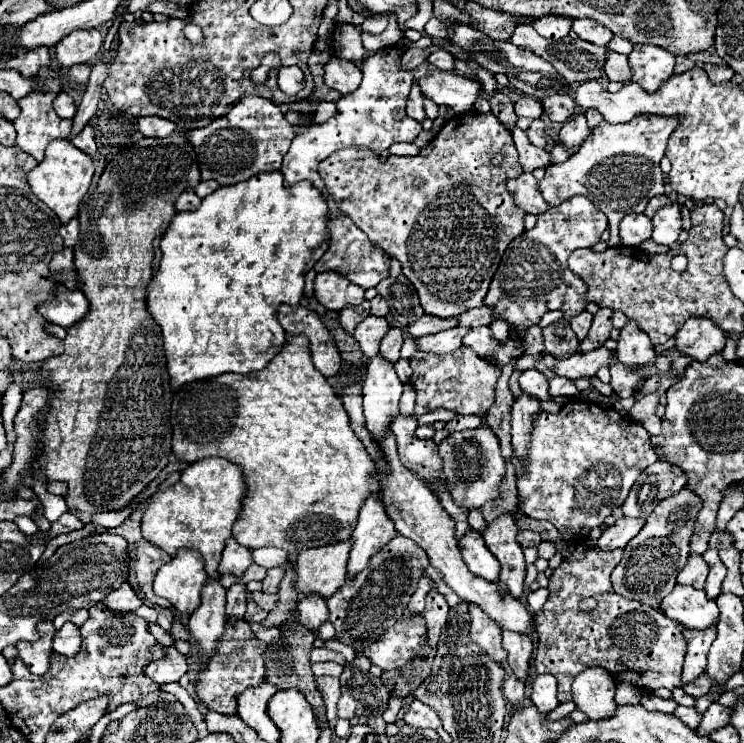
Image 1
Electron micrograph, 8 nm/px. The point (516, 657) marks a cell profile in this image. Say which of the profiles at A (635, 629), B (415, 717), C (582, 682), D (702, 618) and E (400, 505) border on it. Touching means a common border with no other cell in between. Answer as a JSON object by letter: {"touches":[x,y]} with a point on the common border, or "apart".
{"A":{"touches":[531,659]},"B":"apart","C":"apart","D":"apart","E":{"touches":[515,631]}}

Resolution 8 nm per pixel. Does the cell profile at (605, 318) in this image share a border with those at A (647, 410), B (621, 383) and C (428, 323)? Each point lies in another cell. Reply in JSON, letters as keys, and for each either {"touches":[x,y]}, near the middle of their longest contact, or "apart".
{"A":"apart","B":"apart","C":"apart"}

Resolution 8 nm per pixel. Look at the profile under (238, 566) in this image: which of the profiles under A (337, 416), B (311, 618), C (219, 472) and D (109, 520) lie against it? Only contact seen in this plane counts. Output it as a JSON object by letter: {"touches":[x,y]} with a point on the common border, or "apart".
{"A":{"touches":[240,543]},"B":"apart","C":{"touches":[221,553]},"D":"apart"}

